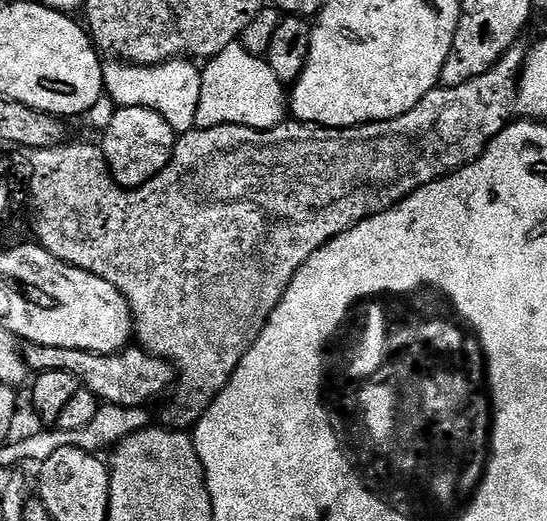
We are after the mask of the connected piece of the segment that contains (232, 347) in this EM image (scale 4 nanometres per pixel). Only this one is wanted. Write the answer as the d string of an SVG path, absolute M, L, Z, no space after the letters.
M520 46L509 48L497 64L486 74L478 78L470 78L470 82L462 82L453 88L437 86L406 114L393 120L377 120L375 124L359 124L356 128L322 128L319 124L301 124L285 122L274 129L248 129L240 125L220 125L212 129L195 127L183 133L176 141L176 149L172 152L170 162L158 175L147 180L138 188L122 188L108 171L108 163L104 157L103 147L96 144L71 144L65 142L54 148L40 148L36 161L35 199L39 208L40 226L34 231L35 239L40 247L45 248L54 258L75 268L86 270L98 278L106 278L110 286L114 286L124 297L132 311L132 327L134 340L144 351L160 356L172 365L178 379L171 393L172 405L165 410L164 416L173 429L191 429L202 418L202 414L218 398L218 394L230 382L238 362L250 350L252 342L258 338L260 331L266 326L270 314L278 306L284 291L290 286L294 274L311 258L326 242L330 242L338 234L350 230L358 222L368 216L382 214L390 210L401 200L405 200L411 192L417 192L422 186L440 180L449 172L457 172L465 164L471 164L483 154L491 140L504 128L508 127L514 116L516 106L516 90L520 79L520 71L524 68L525 49Z

